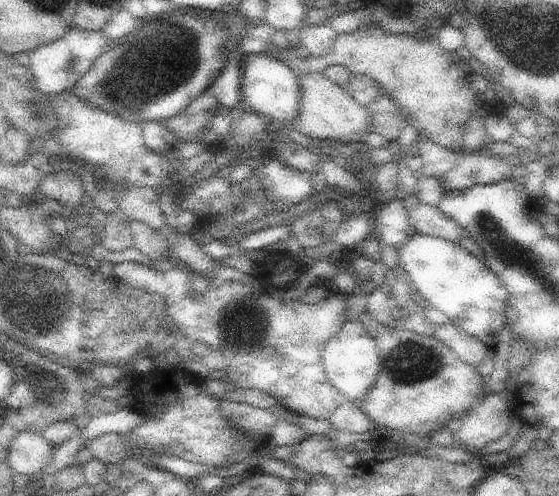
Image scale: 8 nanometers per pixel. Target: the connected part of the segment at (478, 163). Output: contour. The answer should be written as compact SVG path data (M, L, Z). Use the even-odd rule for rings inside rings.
M459 151L457 164L442 177L442 187L451 190L465 190L475 184L491 185L505 179L513 179L515 168L509 160L495 156L479 156Z

